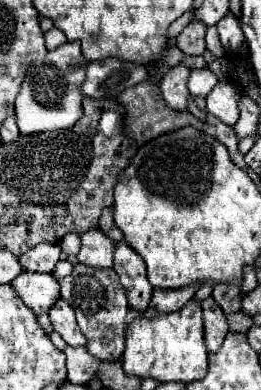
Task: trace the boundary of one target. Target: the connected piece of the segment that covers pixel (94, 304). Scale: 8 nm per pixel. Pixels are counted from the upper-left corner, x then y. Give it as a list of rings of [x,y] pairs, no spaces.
[[[83,263],[73,267],[73,273],[61,279],[61,297],[71,303],[77,323],[87,337],[87,351],[103,361],[117,361],[125,347],[125,317],[129,311],[125,291],[113,269],[95,269]]]

